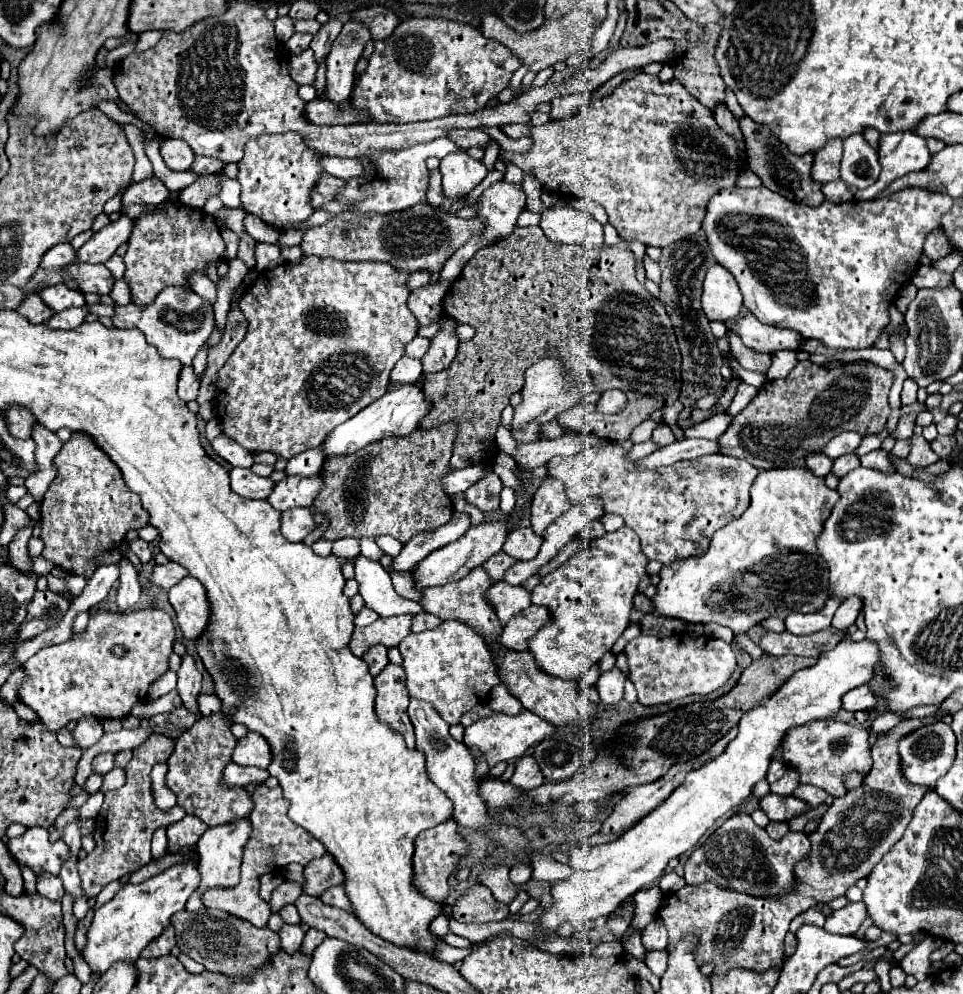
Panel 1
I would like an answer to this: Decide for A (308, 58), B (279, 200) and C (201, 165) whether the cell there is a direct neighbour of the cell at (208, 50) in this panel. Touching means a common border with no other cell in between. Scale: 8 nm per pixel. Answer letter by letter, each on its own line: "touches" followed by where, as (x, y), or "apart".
A: touches (290, 75)
B: touches (277, 133)
C: touches (212, 156)

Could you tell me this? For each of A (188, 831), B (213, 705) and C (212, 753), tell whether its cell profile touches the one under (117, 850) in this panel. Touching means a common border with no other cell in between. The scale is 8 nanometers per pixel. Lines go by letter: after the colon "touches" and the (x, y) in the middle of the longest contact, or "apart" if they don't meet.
A: touches (176, 822)
B: apart
C: touches (172, 752)

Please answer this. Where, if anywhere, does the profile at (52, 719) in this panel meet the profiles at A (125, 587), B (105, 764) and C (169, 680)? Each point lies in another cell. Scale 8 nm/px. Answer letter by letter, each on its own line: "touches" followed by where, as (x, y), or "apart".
A: touches (125, 611)
B: apart
C: touches (154, 682)

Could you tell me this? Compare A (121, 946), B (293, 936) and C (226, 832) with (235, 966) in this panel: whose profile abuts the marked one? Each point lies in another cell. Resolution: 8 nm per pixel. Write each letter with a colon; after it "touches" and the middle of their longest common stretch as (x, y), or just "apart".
A: touches (175, 913)
B: touches (279, 940)
C: touches (193, 910)

